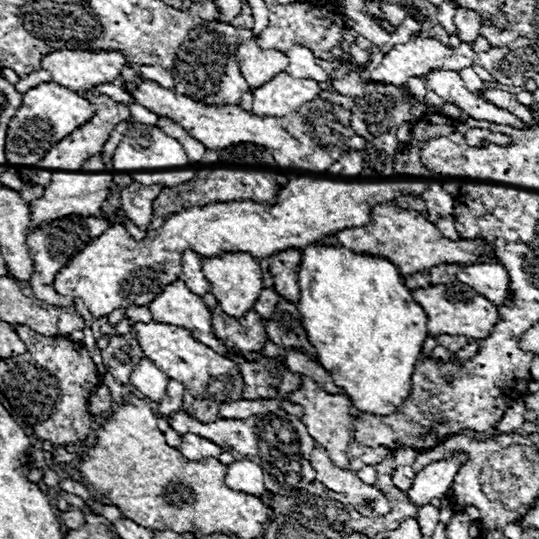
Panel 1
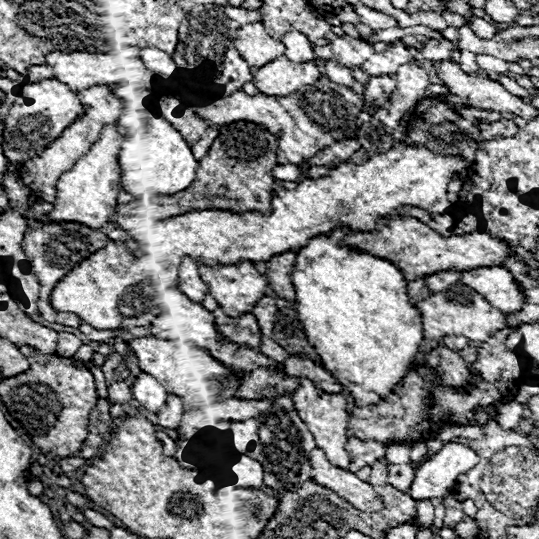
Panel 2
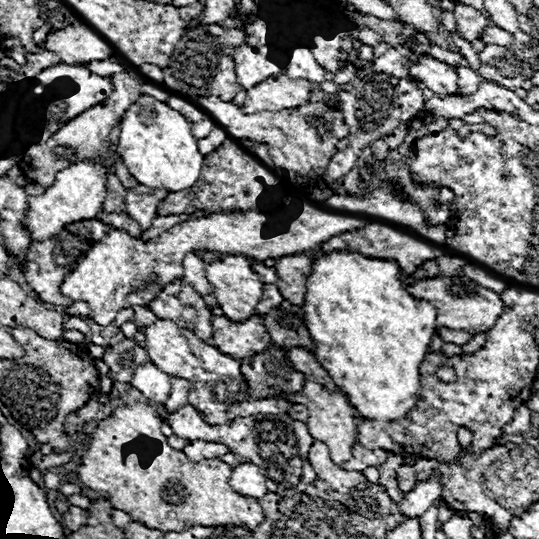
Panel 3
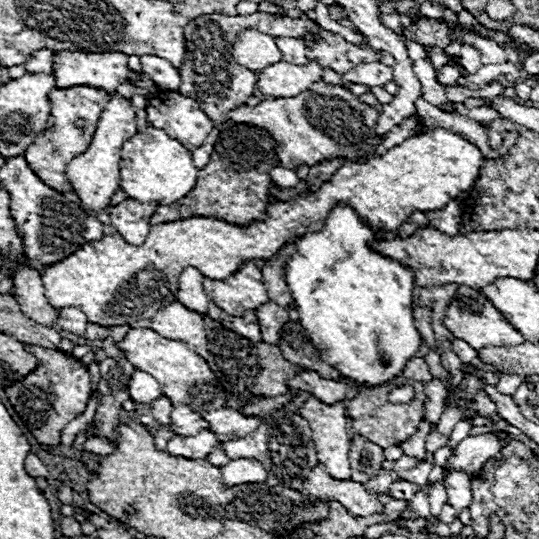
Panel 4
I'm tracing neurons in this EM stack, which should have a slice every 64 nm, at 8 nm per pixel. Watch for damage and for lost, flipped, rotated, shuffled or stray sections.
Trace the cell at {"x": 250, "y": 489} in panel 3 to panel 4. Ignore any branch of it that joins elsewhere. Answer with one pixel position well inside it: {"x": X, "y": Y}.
{"x": 240, "y": 471}

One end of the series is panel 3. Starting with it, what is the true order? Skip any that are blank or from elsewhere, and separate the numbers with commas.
3, 1, 2, 4

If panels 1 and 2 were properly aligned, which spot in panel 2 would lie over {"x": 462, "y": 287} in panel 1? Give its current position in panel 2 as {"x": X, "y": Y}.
{"x": 460, "y": 289}

